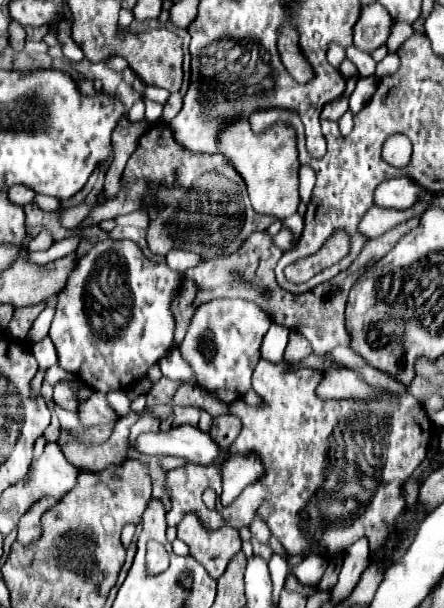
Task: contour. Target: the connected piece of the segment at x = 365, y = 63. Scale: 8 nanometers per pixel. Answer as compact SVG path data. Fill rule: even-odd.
M351 50L351 52L355 58L349 58L349 60L357 66L359 74L361 76L373 76L375 74L375 60L371 58L371 54L365 54L361 50Z

